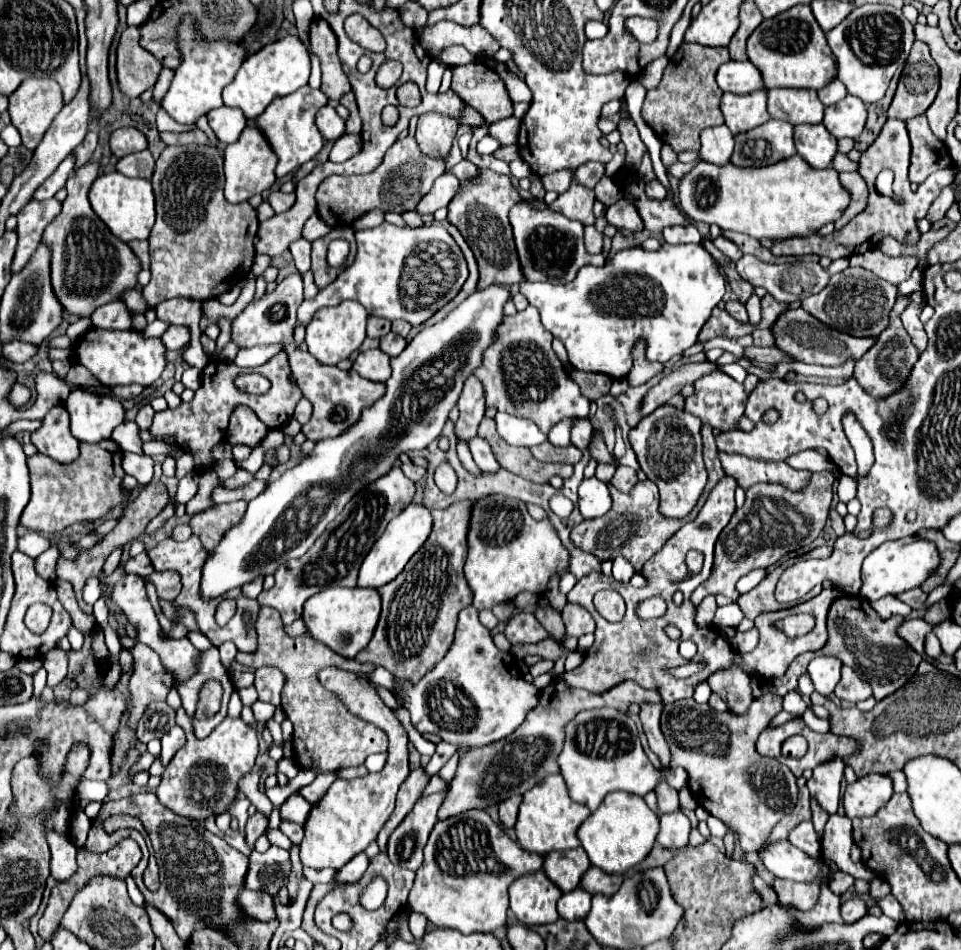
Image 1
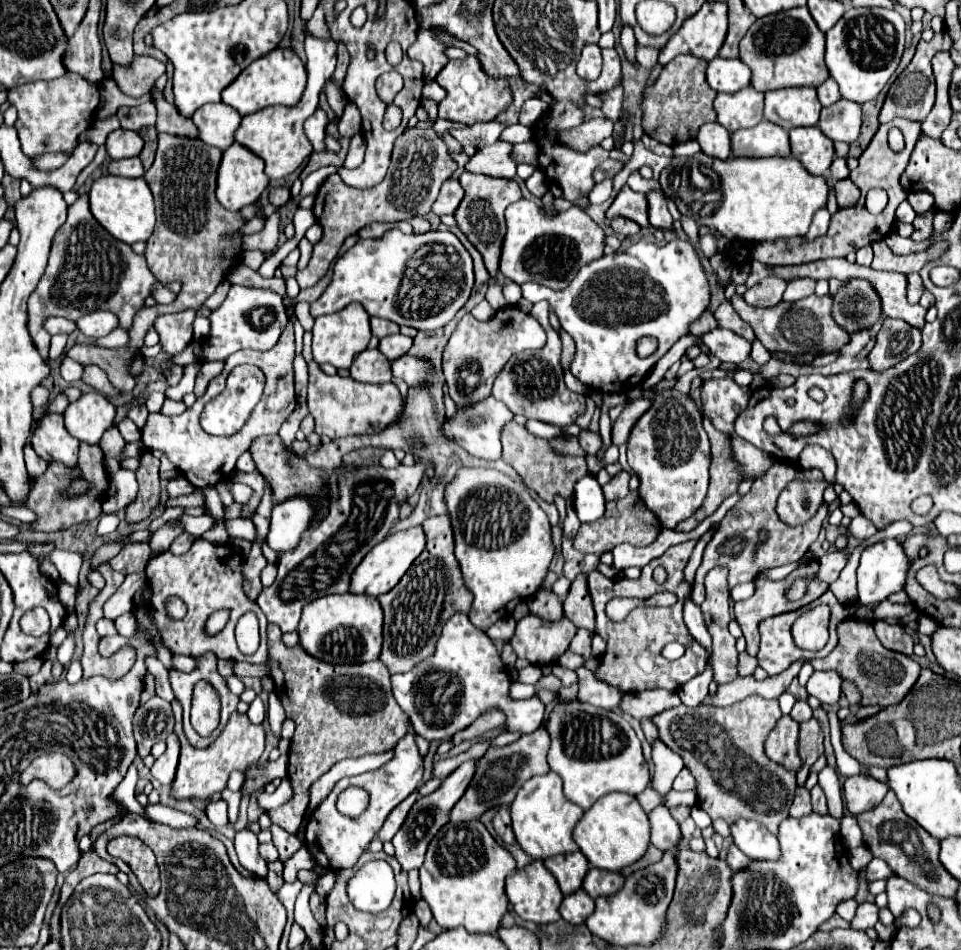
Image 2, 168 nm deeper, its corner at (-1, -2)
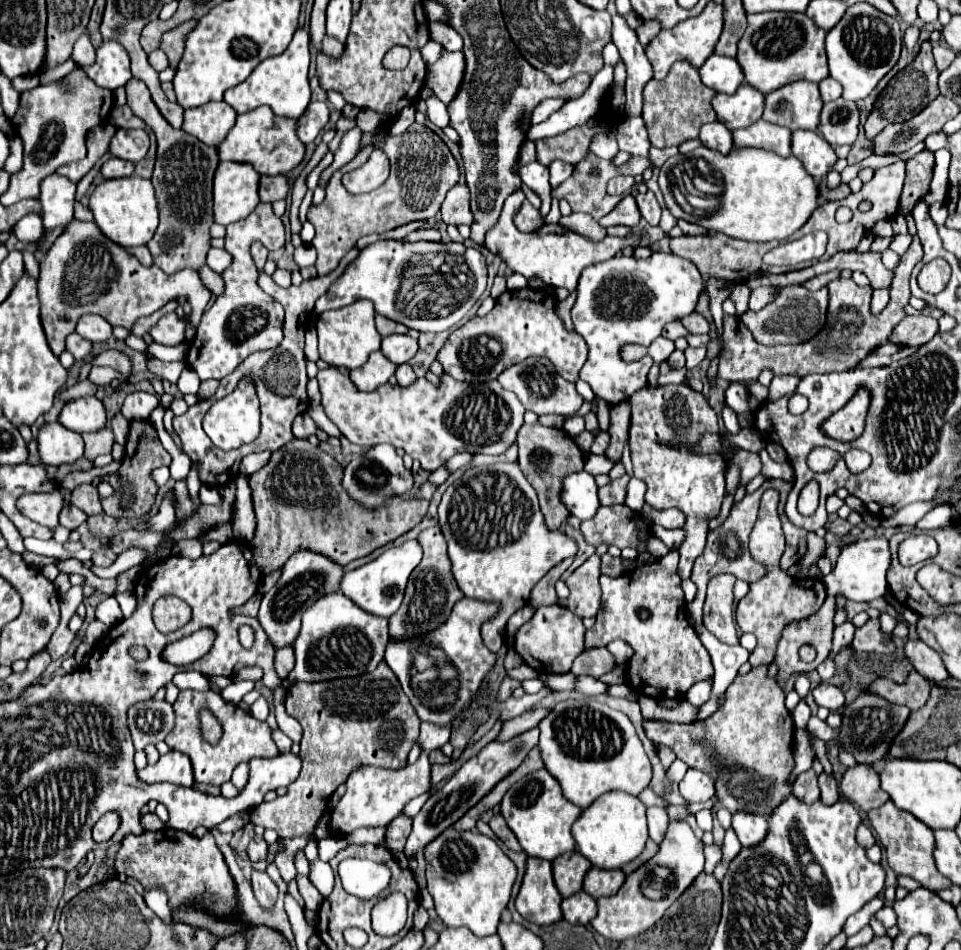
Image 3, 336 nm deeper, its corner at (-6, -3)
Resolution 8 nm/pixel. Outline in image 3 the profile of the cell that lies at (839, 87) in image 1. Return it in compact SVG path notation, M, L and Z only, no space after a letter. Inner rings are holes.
M826 78L820 82L820 94L822 94L824 102L832 102L832 100L840 98L842 86L838 82L834 82L834 78Z

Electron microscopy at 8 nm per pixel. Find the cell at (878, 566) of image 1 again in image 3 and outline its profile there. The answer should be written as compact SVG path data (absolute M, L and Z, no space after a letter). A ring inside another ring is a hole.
M886 538L856 540L840 552L836 568L828 576L822 576L822 582L826 584L830 596L842 594L854 602L872 602L876 598L882 598L888 592L886 572L890 568L890 562L892 562L890 544Z

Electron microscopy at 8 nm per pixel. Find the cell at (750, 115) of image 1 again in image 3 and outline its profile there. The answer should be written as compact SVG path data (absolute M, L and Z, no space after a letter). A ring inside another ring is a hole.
M742 84L734 94L716 94L712 100L718 120L726 124L728 130L748 128L762 118L764 94L750 84Z

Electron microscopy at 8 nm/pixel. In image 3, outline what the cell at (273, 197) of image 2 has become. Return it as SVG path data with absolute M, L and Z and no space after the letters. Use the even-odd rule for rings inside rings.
M262 176L260 178L260 200L262 202L276 202L288 196L288 182L286 176Z

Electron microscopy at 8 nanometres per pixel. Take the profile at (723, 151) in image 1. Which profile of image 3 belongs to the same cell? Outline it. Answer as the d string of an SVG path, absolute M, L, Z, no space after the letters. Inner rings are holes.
M712 122L712 124L704 124L700 130L700 142L710 148L716 150L720 154L728 154L734 146L732 146L732 132L722 124L722 122Z

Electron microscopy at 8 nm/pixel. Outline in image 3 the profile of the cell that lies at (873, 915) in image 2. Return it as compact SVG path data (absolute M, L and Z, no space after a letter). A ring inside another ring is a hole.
M884 906L882 910L876 912L876 920L880 920L884 924L884 928L890 928L890 926L896 924L896 914L894 914L894 910L890 906Z

